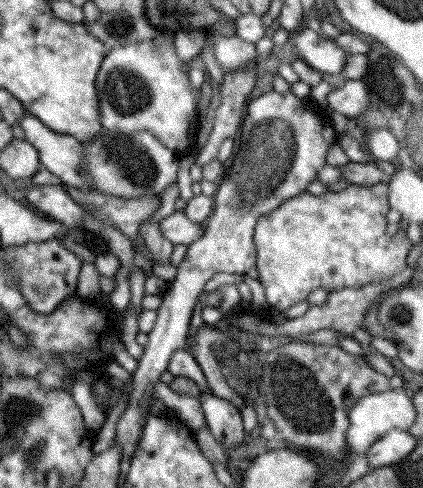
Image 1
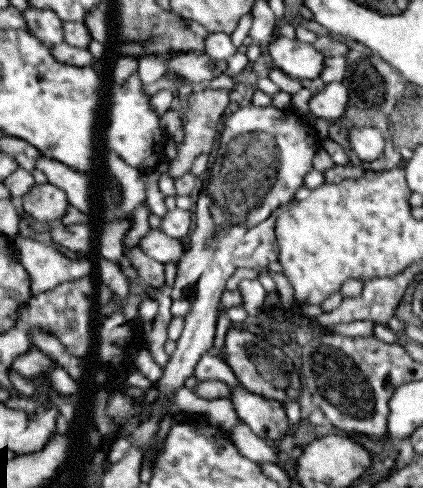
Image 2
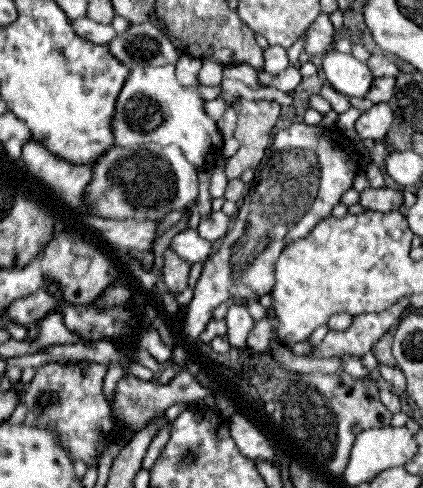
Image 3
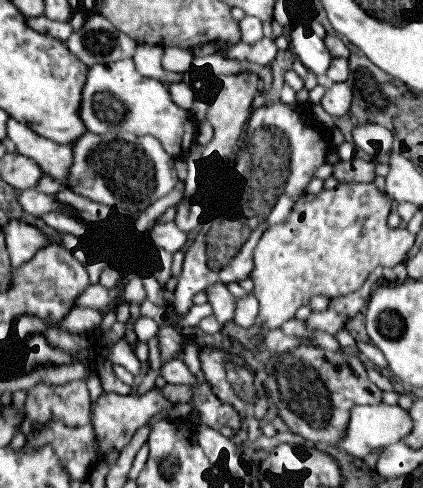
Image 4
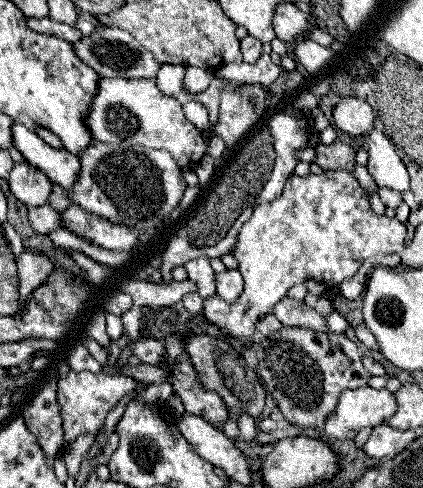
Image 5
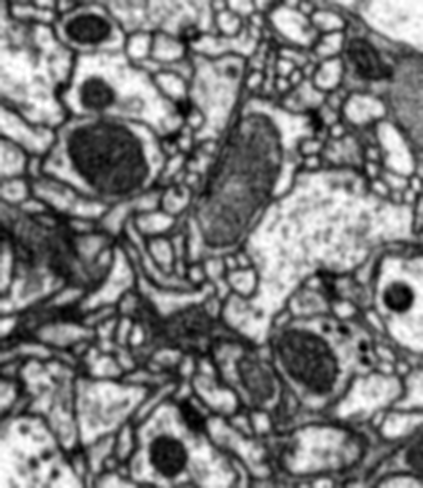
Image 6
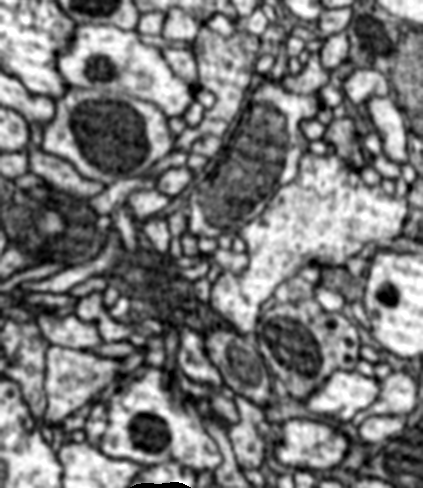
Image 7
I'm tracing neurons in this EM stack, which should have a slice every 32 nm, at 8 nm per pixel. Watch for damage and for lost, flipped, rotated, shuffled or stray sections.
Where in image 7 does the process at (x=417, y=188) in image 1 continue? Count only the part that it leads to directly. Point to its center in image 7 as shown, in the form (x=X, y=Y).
(x=385, y=115)

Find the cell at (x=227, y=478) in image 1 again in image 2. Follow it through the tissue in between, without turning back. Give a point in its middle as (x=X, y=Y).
(x=278, y=473)

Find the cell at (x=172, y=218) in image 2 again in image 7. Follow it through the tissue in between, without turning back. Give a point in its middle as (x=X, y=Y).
(x=174, y=181)

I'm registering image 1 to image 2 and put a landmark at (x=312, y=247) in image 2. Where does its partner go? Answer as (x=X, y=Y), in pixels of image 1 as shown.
(x=285, y=255)

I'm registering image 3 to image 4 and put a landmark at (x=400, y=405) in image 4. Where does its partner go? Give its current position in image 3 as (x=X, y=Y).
(x=404, y=428)

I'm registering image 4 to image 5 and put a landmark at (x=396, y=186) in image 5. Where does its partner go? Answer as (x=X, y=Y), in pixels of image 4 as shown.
(x=413, y=195)

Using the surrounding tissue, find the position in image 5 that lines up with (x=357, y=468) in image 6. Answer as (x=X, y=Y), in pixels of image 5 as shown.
(x=343, y=482)

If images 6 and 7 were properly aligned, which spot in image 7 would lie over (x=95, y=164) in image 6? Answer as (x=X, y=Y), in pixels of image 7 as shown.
(x=100, y=141)

